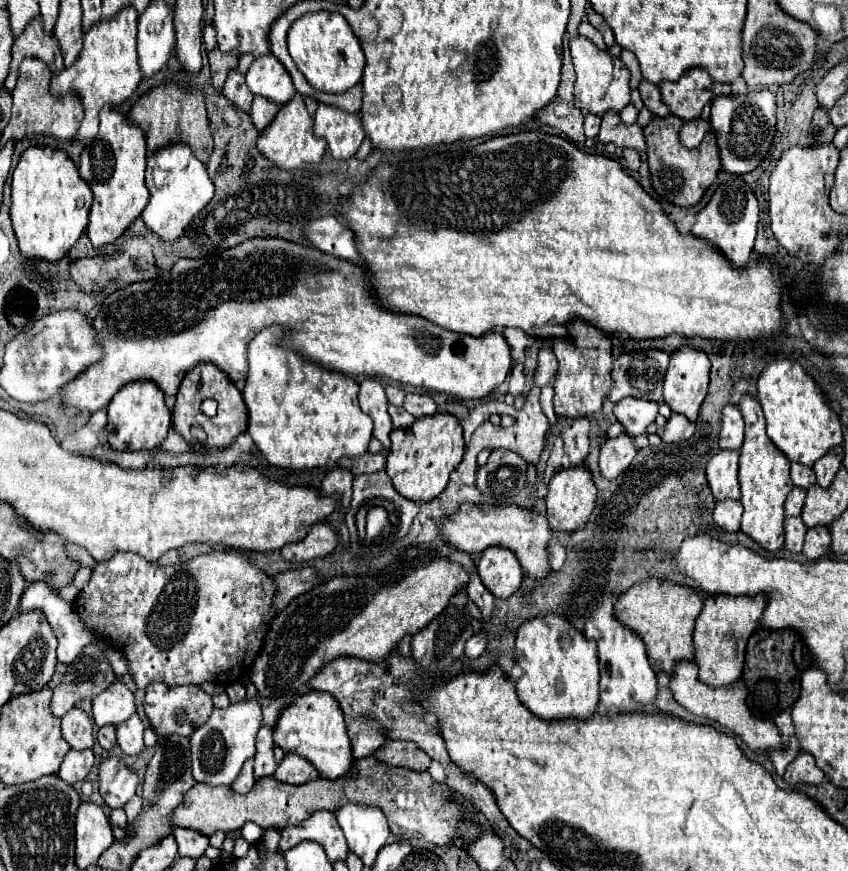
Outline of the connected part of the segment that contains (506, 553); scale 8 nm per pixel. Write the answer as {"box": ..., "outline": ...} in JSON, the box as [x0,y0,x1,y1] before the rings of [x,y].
{"box":[476,547,524,599],"outline":[[[488,547],[482,553],[476,569],[488,591],[502,599],[516,593],[524,577],[516,555],[504,547]]]}

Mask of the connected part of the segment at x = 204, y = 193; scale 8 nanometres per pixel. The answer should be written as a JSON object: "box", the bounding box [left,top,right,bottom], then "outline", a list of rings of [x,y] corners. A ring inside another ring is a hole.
{"box":[142,141,214,241],"outline":[[[176,141],[168,143],[164,147],[158,147],[154,155],[148,157],[148,169],[146,169],[146,187],[150,191],[150,201],[146,209],[142,211],[142,219],[150,231],[160,235],[164,241],[174,241],[184,235],[184,229],[188,223],[198,215],[208,201],[214,197],[214,183],[208,177],[206,165],[194,155],[192,147],[188,143]],[[154,171],[164,171],[164,179],[156,179]]]}

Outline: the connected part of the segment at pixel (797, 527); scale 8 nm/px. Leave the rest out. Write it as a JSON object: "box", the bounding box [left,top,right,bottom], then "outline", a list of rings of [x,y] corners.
{"box":[784,517,808,553],"outline":[[[788,517],[784,525],[786,525],[786,545],[784,547],[792,553],[800,553],[808,527],[804,525],[800,517]]]}

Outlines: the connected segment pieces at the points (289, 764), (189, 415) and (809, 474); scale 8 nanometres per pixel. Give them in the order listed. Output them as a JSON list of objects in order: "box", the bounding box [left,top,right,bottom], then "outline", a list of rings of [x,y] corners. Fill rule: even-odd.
[{"box":[274,753,318,785],"outline":[[[288,753],[288,755],[282,759],[282,763],[278,765],[274,777],[276,777],[278,781],[282,781],[282,783],[302,785],[302,783],[306,783],[306,781],[316,779],[316,777],[318,777],[318,771],[316,771],[316,767],[314,767],[310,761],[298,757],[296,753]]]},{"box":[172,363,248,449],"outline":[[[198,363],[194,369],[190,369],[180,385],[180,391],[176,395],[176,405],[172,409],[172,425],[174,429],[188,441],[188,443],[196,443],[194,437],[190,435],[190,429],[194,425],[202,427],[208,435],[208,441],[204,443],[206,447],[218,447],[218,449],[226,449],[230,447],[230,443],[246,431],[248,427],[248,411],[244,407],[244,401],[242,401],[242,395],[240,391],[236,389],[234,381],[224,373],[220,371],[218,365],[214,363]],[[206,397],[212,397],[218,401],[218,415],[216,417],[206,417],[202,411],[200,411],[200,405]]]},{"box":[792,463,816,489],"outline":[[[792,463],[792,481],[794,481],[796,487],[808,489],[810,485],[816,483],[816,475],[814,475],[812,467],[806,467],[806,465],[800,465],[800,463]]]}]

